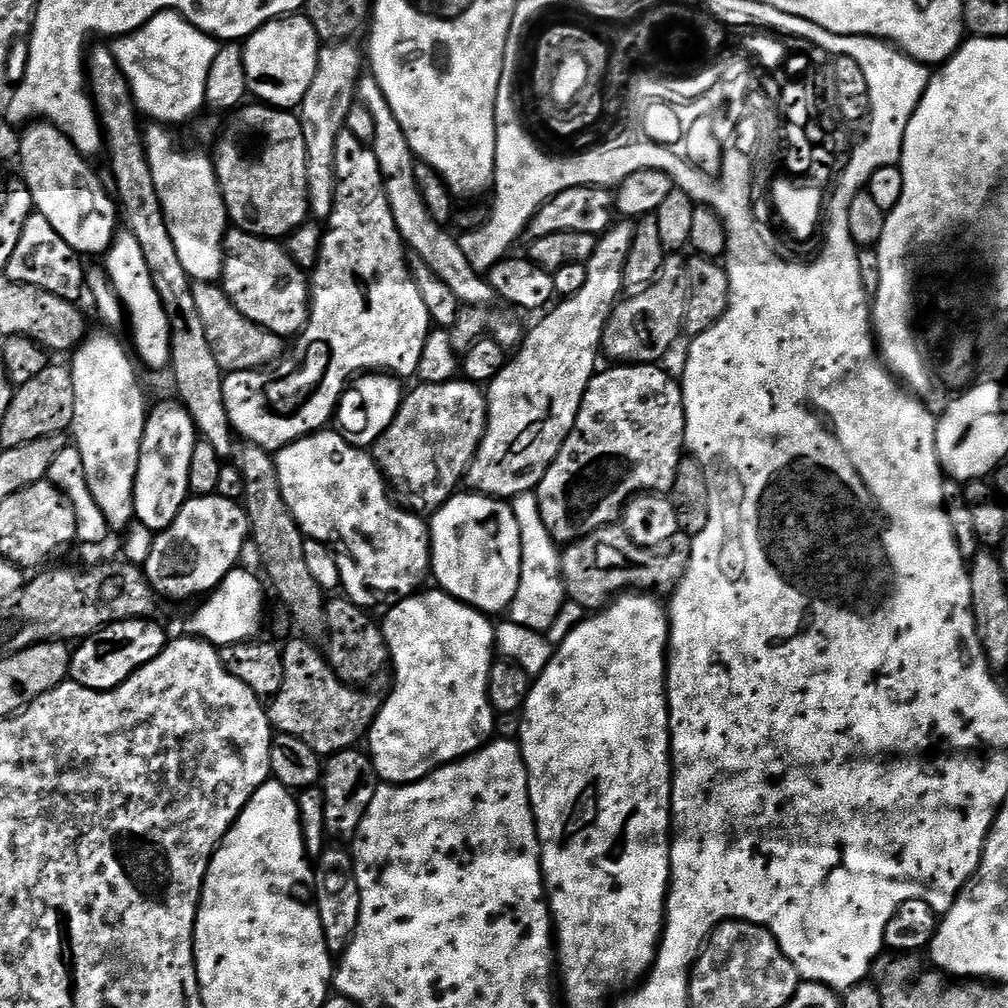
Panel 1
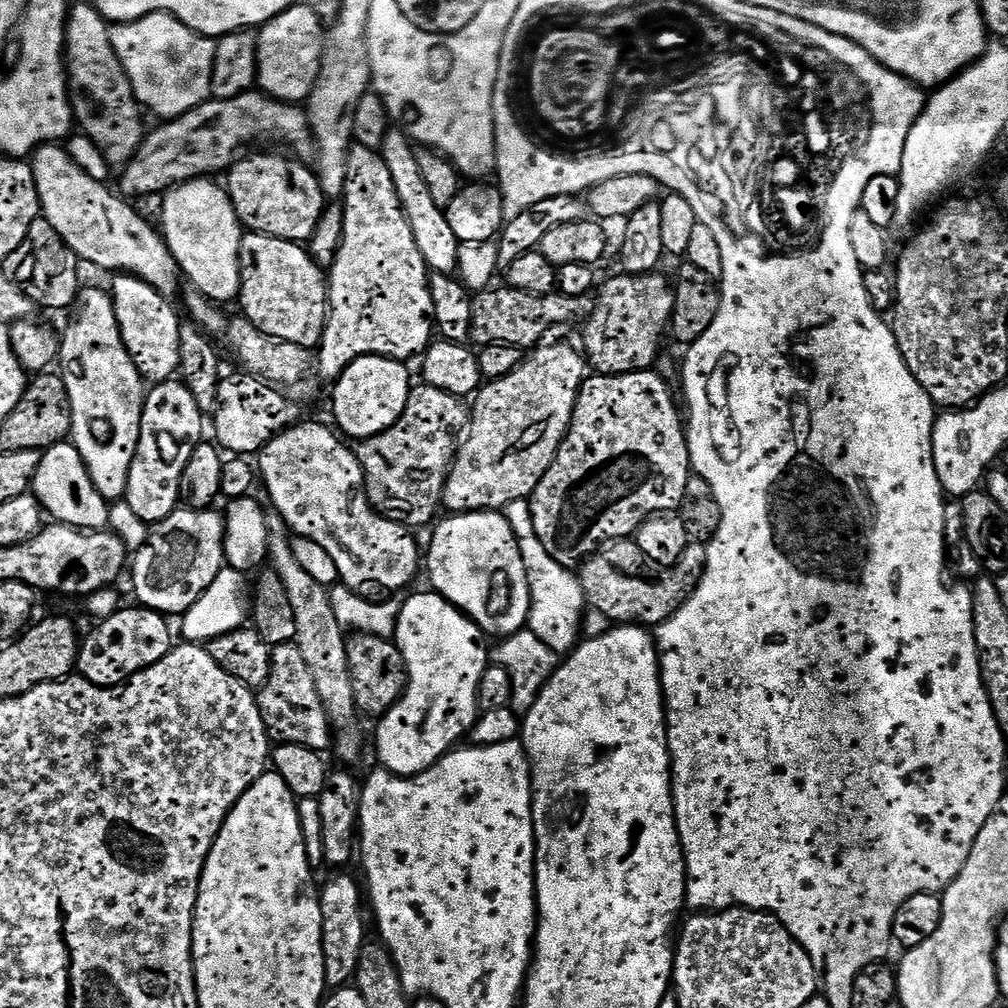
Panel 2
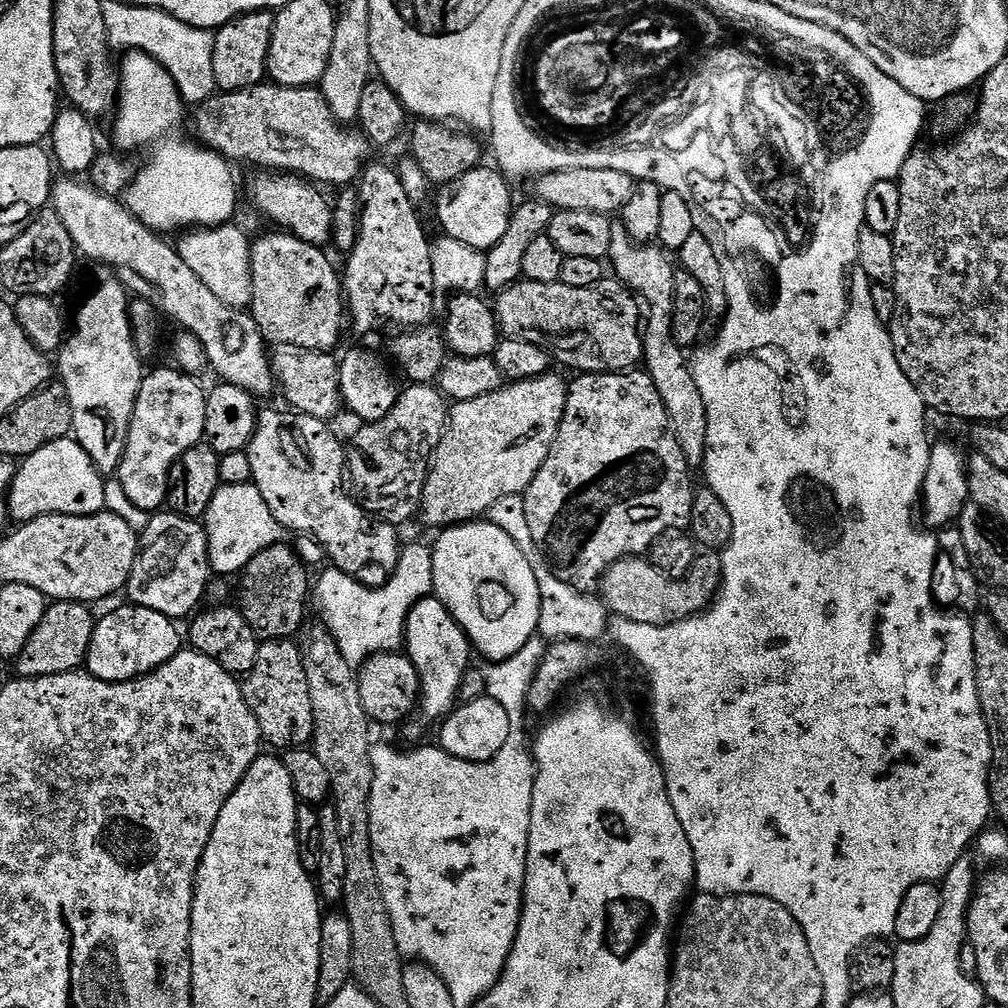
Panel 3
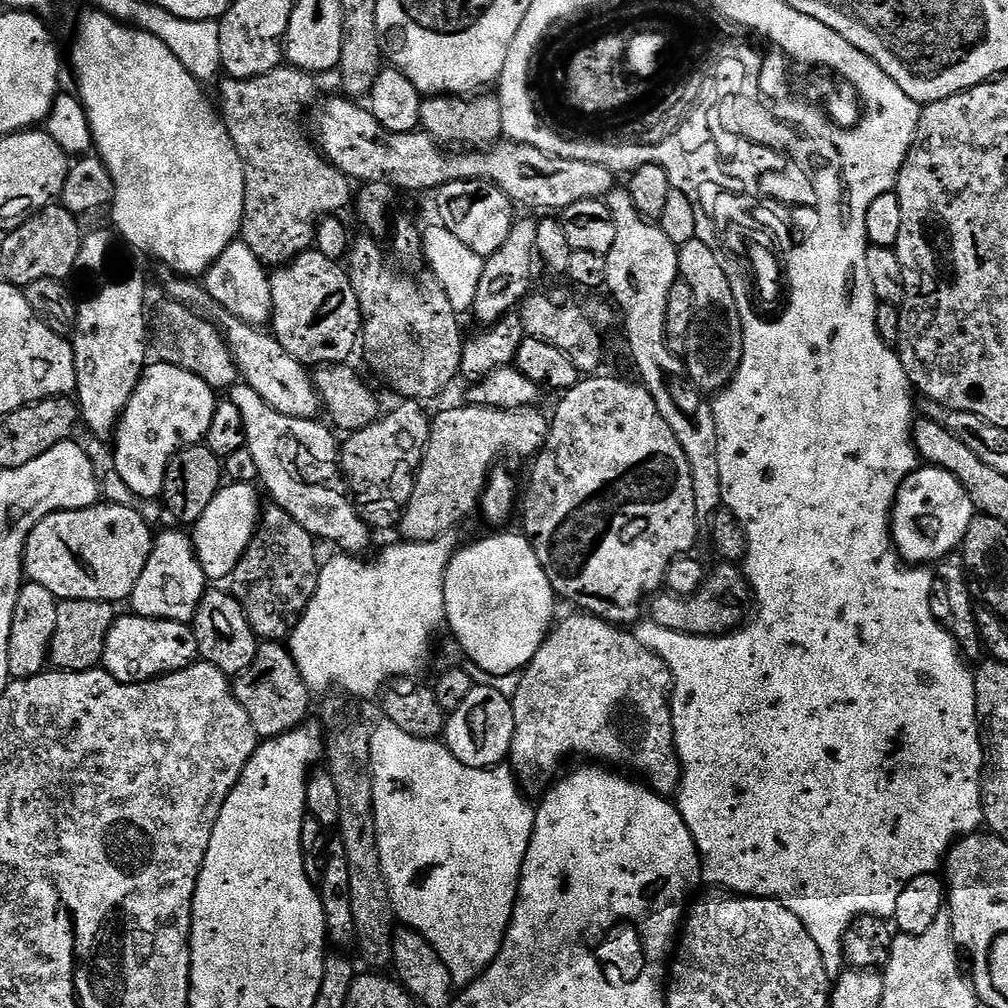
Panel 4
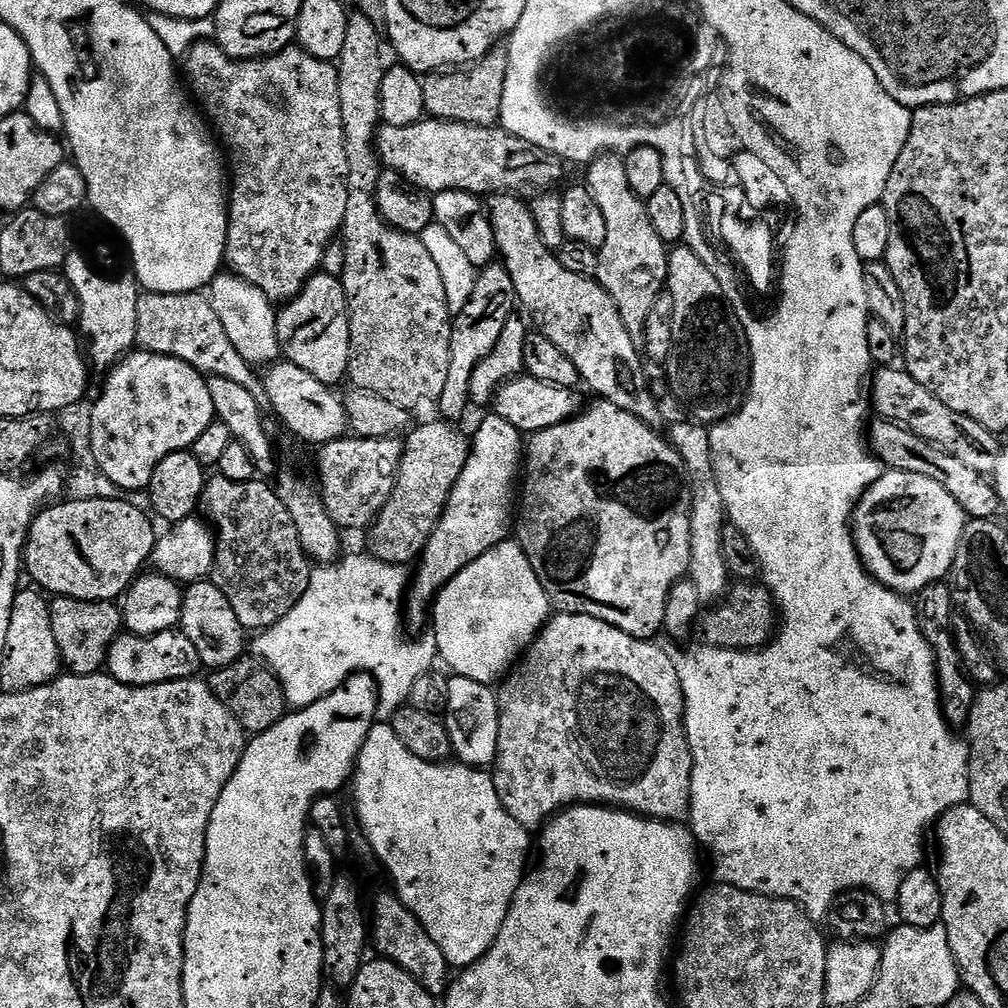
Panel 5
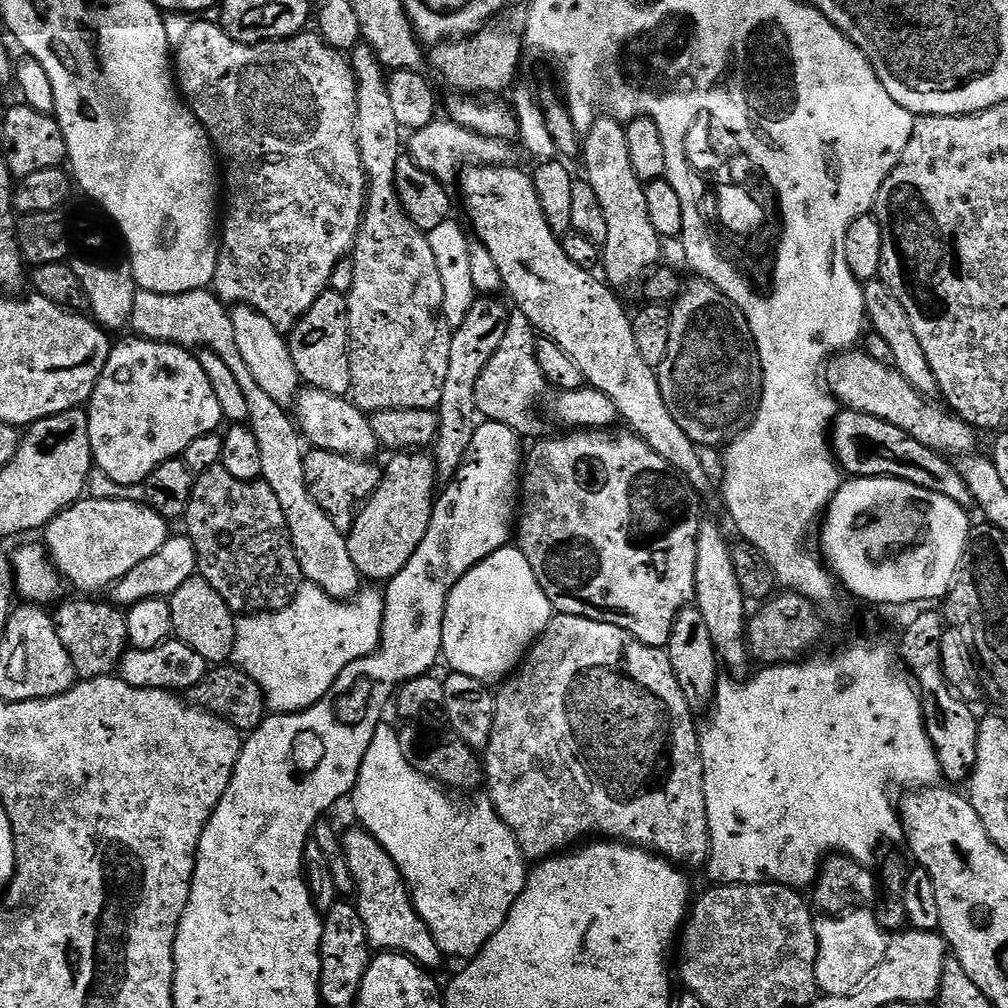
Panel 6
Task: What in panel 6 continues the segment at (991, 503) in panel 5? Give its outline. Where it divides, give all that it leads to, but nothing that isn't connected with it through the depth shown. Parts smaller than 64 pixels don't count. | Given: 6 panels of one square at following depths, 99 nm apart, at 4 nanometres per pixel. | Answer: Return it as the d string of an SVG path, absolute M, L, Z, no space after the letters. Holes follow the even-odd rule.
M841 411L830 429L830 447L837 464L849 477L889 476L895 480L905 480L934 494L942 494L942 498L950 498L950 502L958 502L958 506L966 510L973 507L970 490L955 463L947 455L928 449L906 430L899 429L888 421L871 417L870 414Z

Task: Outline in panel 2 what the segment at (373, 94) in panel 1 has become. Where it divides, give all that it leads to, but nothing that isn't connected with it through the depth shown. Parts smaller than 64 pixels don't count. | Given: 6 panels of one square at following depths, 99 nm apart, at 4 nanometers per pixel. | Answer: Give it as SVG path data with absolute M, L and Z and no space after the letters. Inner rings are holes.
M403 130L389 131L384 139L382 155L387 168L390 169L390 178L394 178L394 190L398 190L400 209L410 222L410 230L414 234L414 242L418 242L418 250L422 250L422 258L433 273L455 273L460 267L458 256L461 242L450 228L445 209L434 203L434 197L431 196L422 173L418 171L416 148L408 133Z

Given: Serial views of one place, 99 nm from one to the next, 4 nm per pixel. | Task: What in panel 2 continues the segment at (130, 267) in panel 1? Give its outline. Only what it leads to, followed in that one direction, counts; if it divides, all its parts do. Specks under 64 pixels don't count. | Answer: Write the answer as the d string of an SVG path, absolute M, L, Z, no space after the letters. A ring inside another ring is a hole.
M119 273L113 277L110 292L118 318L123 344L143 379L150 384L160 384L173 379L180 369L181 317L171 303L173 301L150 286L145 280L131 273Z

